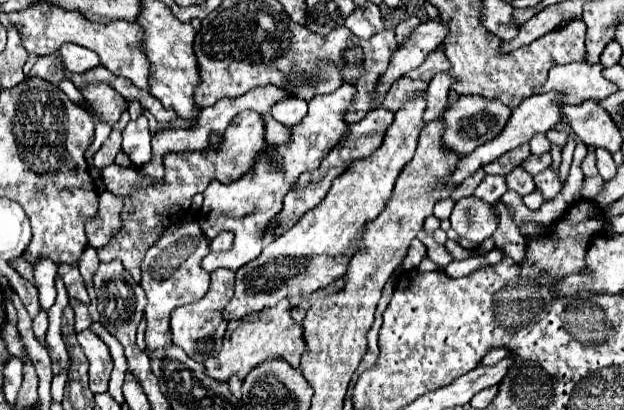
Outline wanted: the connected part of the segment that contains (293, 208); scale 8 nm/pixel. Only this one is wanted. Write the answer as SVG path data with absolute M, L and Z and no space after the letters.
M332 167L322 181L308 183L306 187L290 191L284 197L284 209L276 215L274 223L278 223L278 227L292 227L306 211L310 211L312 207L316 207L324 199L332 181L346 171L348 171L348 167Z

